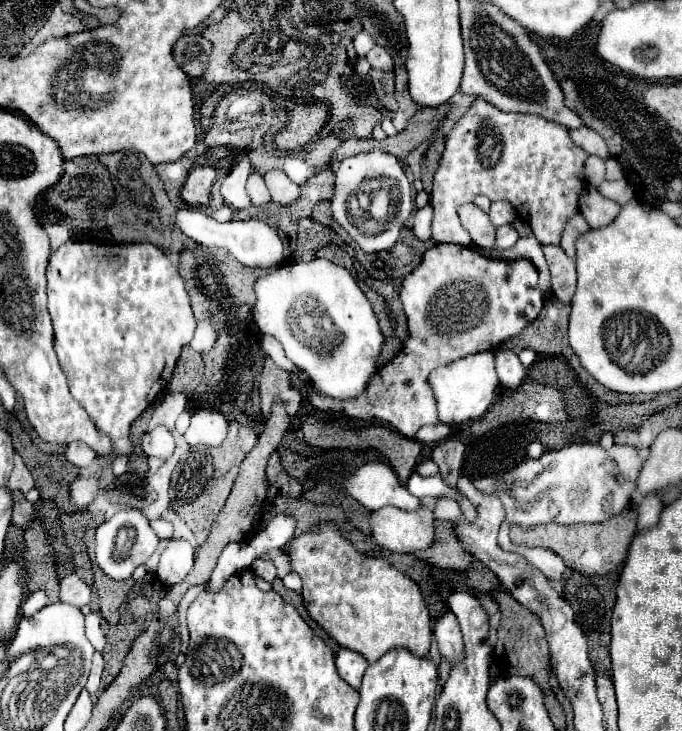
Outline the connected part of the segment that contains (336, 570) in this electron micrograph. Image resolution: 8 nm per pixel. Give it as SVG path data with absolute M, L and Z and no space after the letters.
M317 524L315 528L295 536L289 542L291 572L303 580L303 600L309 616L323 626L323 630L343 648L355 650L369 662L377 662L385 652L393 648L407 648L413 654L425 656L429 652L433 622L419 586L397 570L385 556L367 556L355 550L349 538L337 528L337 524Z

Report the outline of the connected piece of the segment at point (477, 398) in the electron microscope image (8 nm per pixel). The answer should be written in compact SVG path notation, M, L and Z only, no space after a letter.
M479 352L447 366L435 368L429 374L429 386L439 404L439 418L445 424L461 424L465 420L481 418L491 406L495 390L499 386L499 378L495 372L495 356L493 352Z

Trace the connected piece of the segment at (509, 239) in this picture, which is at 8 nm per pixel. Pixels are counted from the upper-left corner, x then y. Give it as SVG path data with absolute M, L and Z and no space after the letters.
M511 224L497 228L497 244L495 244L495 248L507 250L507 248L513 248L515 242L517 242L517 230Z

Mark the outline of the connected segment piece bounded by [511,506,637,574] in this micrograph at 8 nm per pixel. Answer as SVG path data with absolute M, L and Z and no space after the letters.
M633 506L633 508L623 510L617 516L609 518L607 522L599 522L599 524L561 526L561 524L551 522L551 524L539 524L539 526L531 526L531 528L511 524L511 540L515 544L549 548L565 560L565 566L569 566L581 574L607 574L607 572L613 572L627 558L631 540L635 536L635 524L637 524L637 510Z

